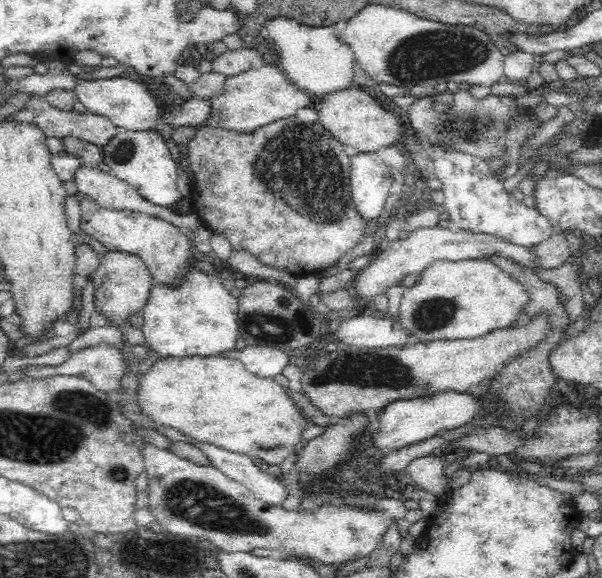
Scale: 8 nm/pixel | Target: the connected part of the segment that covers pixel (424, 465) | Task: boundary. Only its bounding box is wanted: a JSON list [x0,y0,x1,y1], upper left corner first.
[405,453,450,499]

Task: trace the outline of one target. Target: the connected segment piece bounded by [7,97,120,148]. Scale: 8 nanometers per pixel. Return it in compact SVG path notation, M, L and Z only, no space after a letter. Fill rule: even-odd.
M44 97L28 98L24 102L24 107L14 114L7 116L8 119L18 119L18 121L26 121L29 123L38 123L42 127L42 132L46 133L46 136L56 136L60 139L71 136L72 138L78 138L94 144L96 147L101 148L106 146L105 144L116 133L119 132L119 128L114 126L114 123L105 116L91 113L90 111L78 113L78 111L63 111L52 106Z

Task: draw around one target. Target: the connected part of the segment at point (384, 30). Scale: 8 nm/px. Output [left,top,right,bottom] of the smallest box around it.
[344,3,505,89]

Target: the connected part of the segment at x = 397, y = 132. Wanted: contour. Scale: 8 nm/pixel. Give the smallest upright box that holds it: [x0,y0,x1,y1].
[313,86,403,153]

